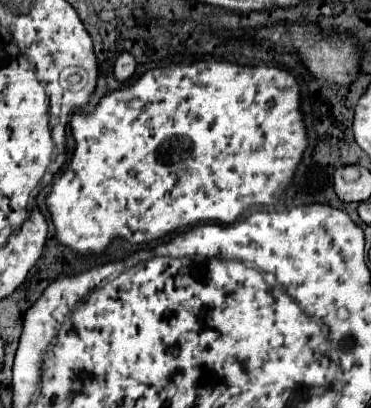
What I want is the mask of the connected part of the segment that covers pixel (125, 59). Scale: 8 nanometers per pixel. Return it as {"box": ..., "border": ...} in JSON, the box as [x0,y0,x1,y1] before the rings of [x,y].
{"box":[113,53,135,83],"border":[[[121,53],[119,59],[115,61],[113,73],[115,73],[115,79],[119,83],[125,83],[135,73],[135,59],[129,53]]]}

